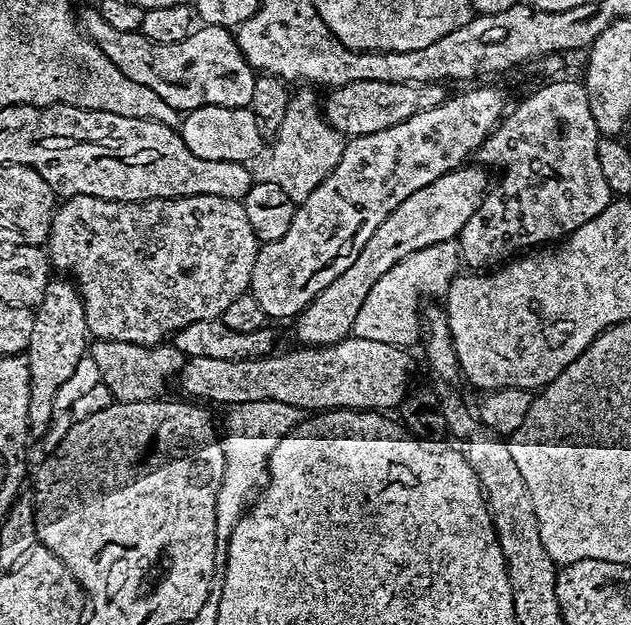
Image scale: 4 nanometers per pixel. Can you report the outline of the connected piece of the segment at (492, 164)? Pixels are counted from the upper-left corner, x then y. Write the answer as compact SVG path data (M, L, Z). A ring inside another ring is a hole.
M552 78L549 84L544 84L541 88L536 88L533 90L532 93L529 94L525 100L520 100L517 102L516 105L509 107L507 109L506 115L501 119L500 123L496 125L496 129L494 129L491 134L487 138L484 139L482 142L482 146L480 147L480 151L478 153L479 163L483 165L485 169L493 170L492 168L497 168L500 171L500 181L493 183L491 187L489 187L484 201L480 203L478 208L474 210L474 214L470 214L470 220L466 222L464 226L462 226L462 230L460 231L460 235L458 237L458 245L460 244L460 256L459 259L462 261L464 259L464 264L466 267L465 269L468 270L488 270L491 269L493 266L500 266L505 263L509 258L515 257L517 254L523 253L525 250L532 250L535 249L537 246L544 246L547 245L549 242L559 242L564 239L565 236L570 235L574 230L578 230L578 226L582 226L582 222L590 222L590 218L594 218L594 214L602 214L602 210L606 210L606 206L612 203L614 199L614 194L610 190L610 186L606 186L606 178L602 174L602 166L598 166L598 152L596 150L596 141L598 139L598 133L596 127L594 126L594 118L590 114L590 102L588 101L588 95L586 94L586 90L584 89L583 83L579 79L576 80L556 80L560 78Z

